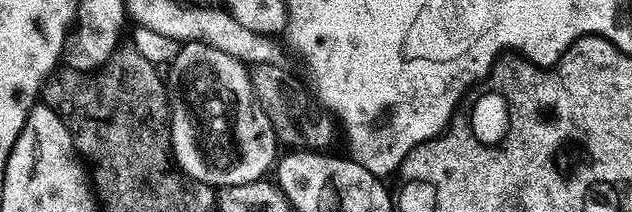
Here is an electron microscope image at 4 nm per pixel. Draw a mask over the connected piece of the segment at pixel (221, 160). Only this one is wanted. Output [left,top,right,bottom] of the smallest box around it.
[167,42,279,189]

